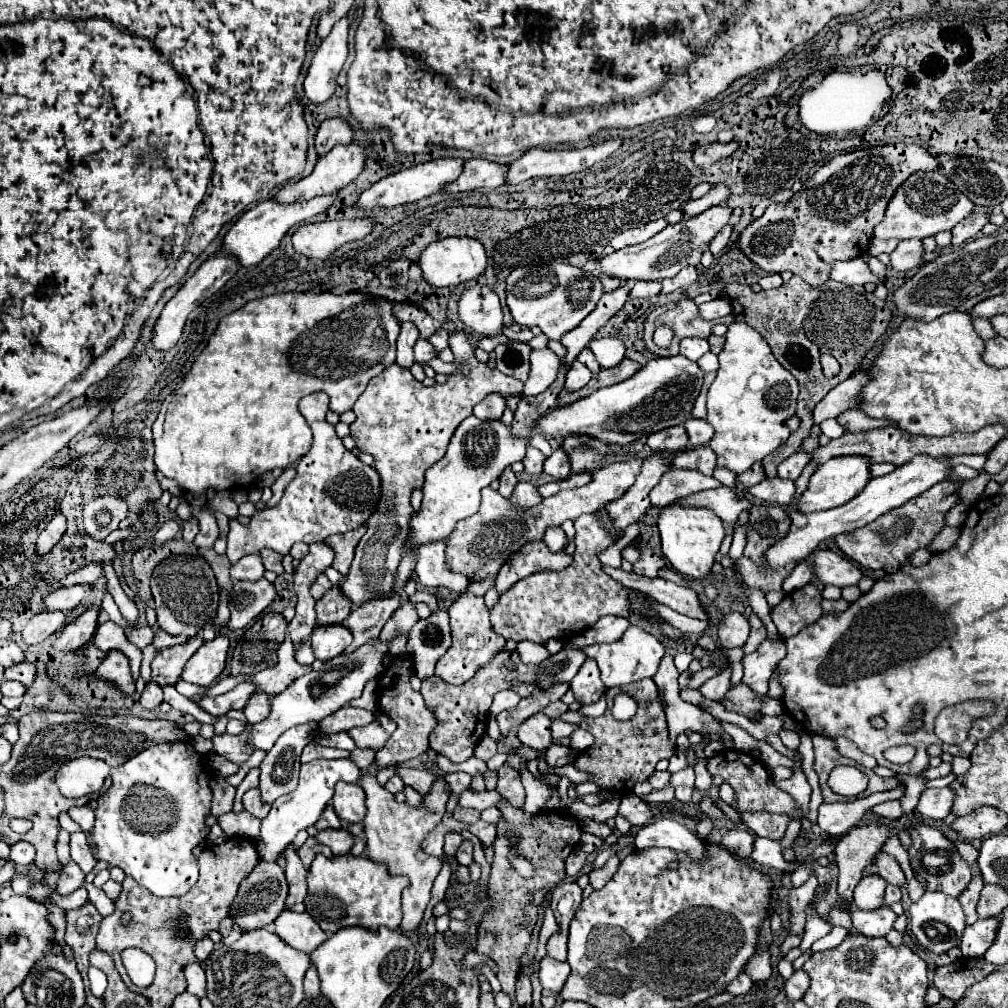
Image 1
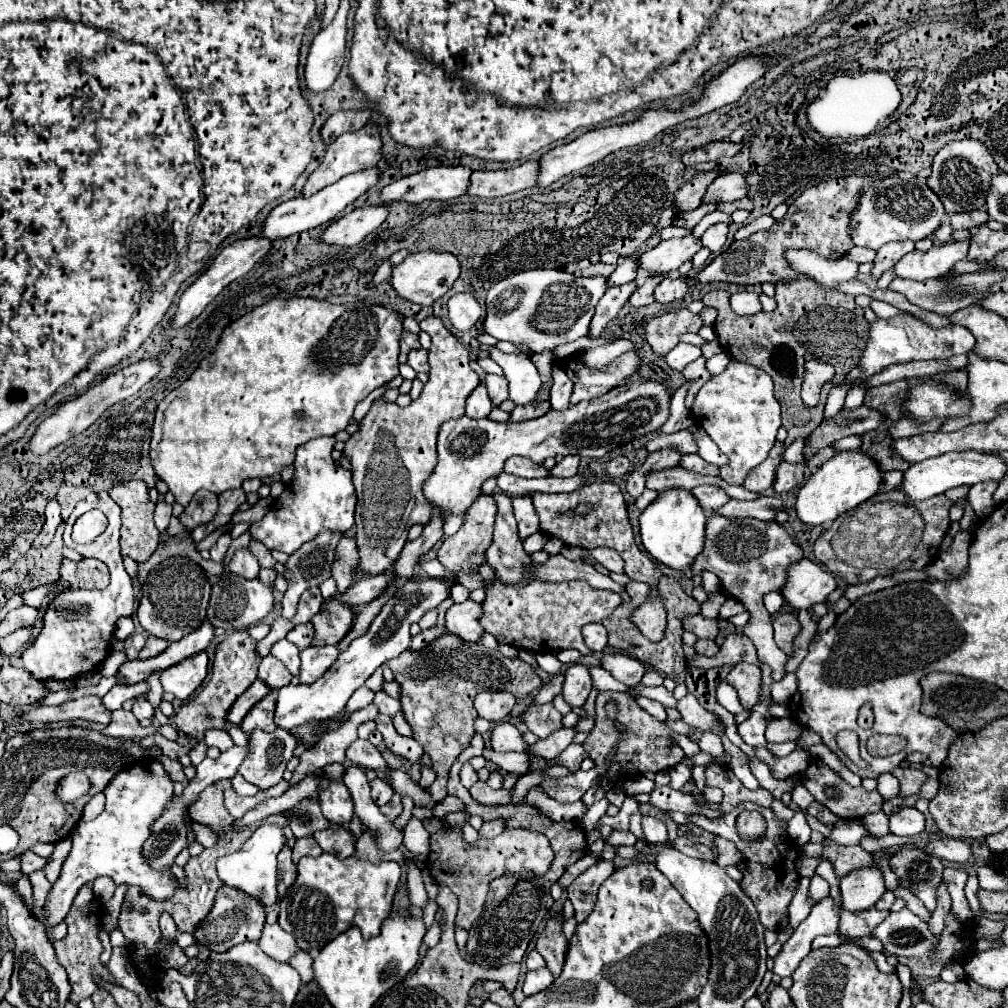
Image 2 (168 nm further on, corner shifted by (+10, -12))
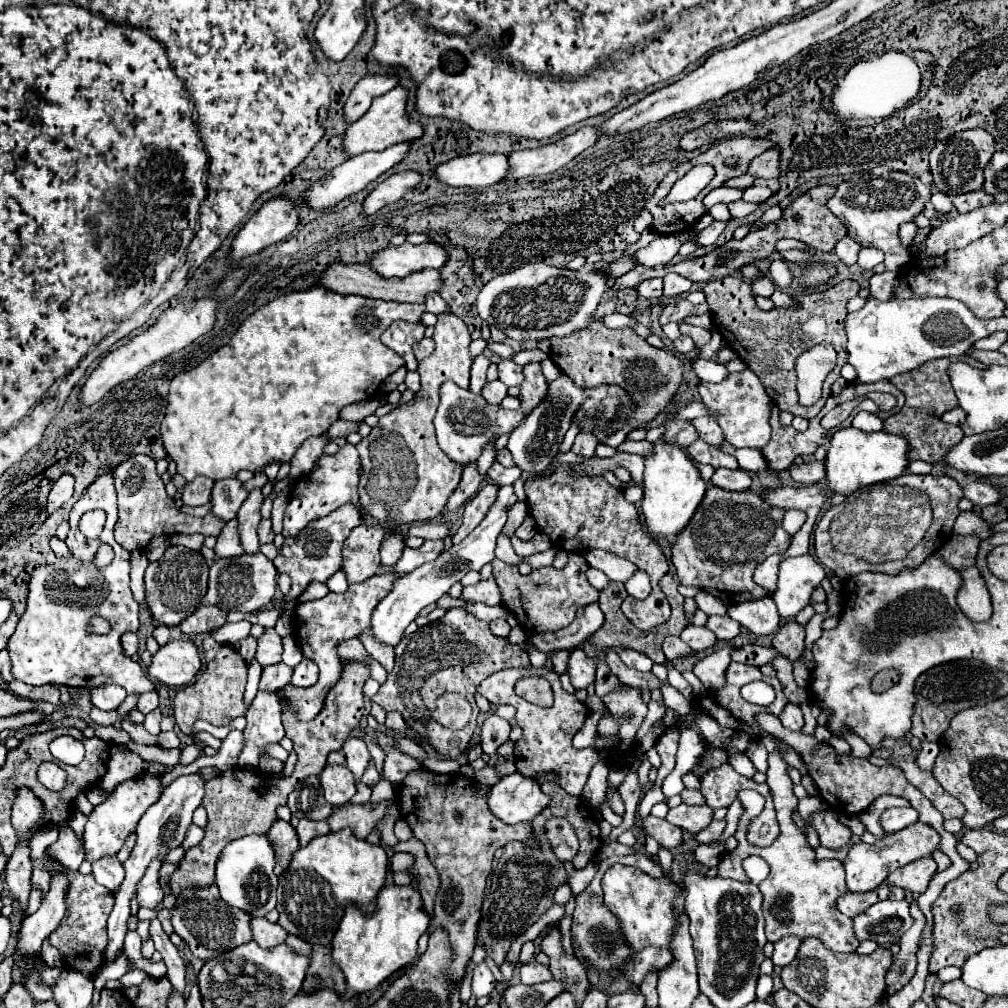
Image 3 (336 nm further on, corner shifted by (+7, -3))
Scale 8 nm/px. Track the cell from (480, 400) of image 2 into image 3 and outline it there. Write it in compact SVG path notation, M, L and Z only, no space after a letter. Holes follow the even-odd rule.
M480 355L472 363L472 379L470 379L470 391L480 393L480 387L486 385L486 371L490 367L490 359L486 355Z

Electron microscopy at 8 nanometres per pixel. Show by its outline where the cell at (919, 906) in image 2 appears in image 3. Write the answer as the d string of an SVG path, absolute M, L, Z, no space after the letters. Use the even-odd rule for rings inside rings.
M917 901L910 905L910 914L914 923L906 935L900 939L900 953L892 955L892 965L886 973L886 997L898 993L916 973L916 951L918 951L918 939L926 926L926 919L920 911Z

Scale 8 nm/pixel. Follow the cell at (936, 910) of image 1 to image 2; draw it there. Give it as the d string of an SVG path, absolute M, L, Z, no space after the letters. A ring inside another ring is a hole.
M907 908L889 914L889 918L873 930L873 936L879 938L885 950L897 958L929 958L937 944L929 924Z

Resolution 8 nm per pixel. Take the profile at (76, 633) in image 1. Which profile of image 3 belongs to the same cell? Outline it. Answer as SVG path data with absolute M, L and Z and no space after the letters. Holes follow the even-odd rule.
M100 469L92 485L82 493L82 497L72 505L70 511L70 531L64 539L72 557L78 563L90 565L98 547L108 543L114 549L114 559L110 565L98 569L94 577L70 577L54 575L54 571L44 571L44 565L38 565L26 579L28 597L26 611L20 617L16 631L8 639L8 653L12 659L12 675L28 685L68 685L94 689L102 685L120 685L128 695L142 695L154 689L154 683L146 677L140 663L128 657L122 649L120 637L128 631L138 631L138 603L130 591L130 553L114 541L114 525L118 519L116 509L116 491L112 469ZM102 509L106 511L106 525L98 539L86 539L78 529L82 511ZM92 615L104 615L112 623L108 635L88 635L88 619Z

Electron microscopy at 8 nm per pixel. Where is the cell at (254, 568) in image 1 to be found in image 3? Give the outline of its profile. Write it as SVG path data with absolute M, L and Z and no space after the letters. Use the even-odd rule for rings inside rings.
M252 489L248 499L242 503L240 511L238 511L238 521L240 521L240 541L246 553L256 553L260 551L260 543L258 543L258 535L256 535L256 527L260 523L260 507L262 507L264 495L262 489Z

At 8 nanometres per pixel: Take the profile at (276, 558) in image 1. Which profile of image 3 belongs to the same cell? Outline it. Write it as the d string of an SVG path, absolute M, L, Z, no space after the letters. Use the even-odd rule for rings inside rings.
M262 519L258 525L258 537L260 543L270 543L274 541L274 531L272 531L272 521L270 519Z

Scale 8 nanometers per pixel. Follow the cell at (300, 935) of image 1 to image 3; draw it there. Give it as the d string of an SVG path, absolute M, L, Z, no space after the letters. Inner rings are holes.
M264 917L252 919L252 921L250 921L250 927L252 927L252 939L254 939L260 947L264 947L264 949L276 947L276 945L284 943L284 939L286 939L286 935L288 935L278 923L270 923L270 921L266 921Z

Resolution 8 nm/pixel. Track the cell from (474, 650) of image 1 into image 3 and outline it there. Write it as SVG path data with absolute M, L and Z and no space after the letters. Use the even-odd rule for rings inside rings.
M494 577L486 579L486 581L478 581L476 585L464 587L462 599L480 601L480 603L486 603L486 605L500 605L502 603L502 595L498 591L498 585L494 583Z

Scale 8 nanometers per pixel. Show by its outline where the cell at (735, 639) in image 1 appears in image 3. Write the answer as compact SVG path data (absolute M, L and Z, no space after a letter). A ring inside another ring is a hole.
M688 625L688 627L680 633L680 639L682 639L694 653L706 651L706 649L714 647L714 643L716 643L716 637L714 637L712 631L708 631L706 627L696 627L696 625Z

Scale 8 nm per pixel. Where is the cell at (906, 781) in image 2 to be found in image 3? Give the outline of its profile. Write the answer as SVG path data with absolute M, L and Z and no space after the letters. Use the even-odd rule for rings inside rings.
M762 713L762 715L758 715L756 719L758 719L758 725L760 725L764 731L768 731L768 733L772 733L774 737L786 741L788 745L792 745L792 747L802 755L802 759L804 759L804 763L806 763L806 767L808 767L808 773L810 773L810 777L814 779L814 783L816 783L816 787L818 787L820 797L828 803L828 807L830 807L832 811L858 815L858 813L862 813L864 809L868 809L868 805L870 805L876 797L884 795L884 793L904 797L904 799L908 799L908 801L912 803L914 809L918 809L920 821L926 823L926 825L930 825L930 827L934 827L934 829L940 833L940 847L938 847L938 849L944 851L950 859L956 857L956 837L954 837L952 833L948 833L948 831L942 827L942 823L944 823L942 813L938 813L938 811L934 809L934 805L932 805L912 783L908 783L908 779L904 777L904 773L902 773L900 769L894 769L894 765L882 765L882 767L878 767L878 765L872 765L870 761L864 761L864 759L860 759L860 757L854 757L852 753L850 753L850 755L840 755L840 753L836 753L836 749L834 749L832 745L816 741L814 735L802 735L802 733L794 733L794 731L784 729L782 723L780 723L780 719L774 717L774 715Z

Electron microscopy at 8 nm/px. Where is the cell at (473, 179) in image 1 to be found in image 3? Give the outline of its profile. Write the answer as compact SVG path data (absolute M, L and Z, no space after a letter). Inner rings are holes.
M582 127L576 133L550 143L542 145L538 149L524 149L510 155L510 171L508 181L528 175L548 175L556 169L564 167L568 161L572 161L576 155L580 155L584 149L592 147L596 143L598 129L596 127Z

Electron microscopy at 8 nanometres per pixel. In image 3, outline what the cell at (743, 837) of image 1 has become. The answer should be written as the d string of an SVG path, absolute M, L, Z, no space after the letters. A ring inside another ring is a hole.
M648 815L642 819L642 831L644 835L650 835L654 841L658 841L660 847L674 849L682 843L682 831L668 823L666 819L658 819L654 815Z

